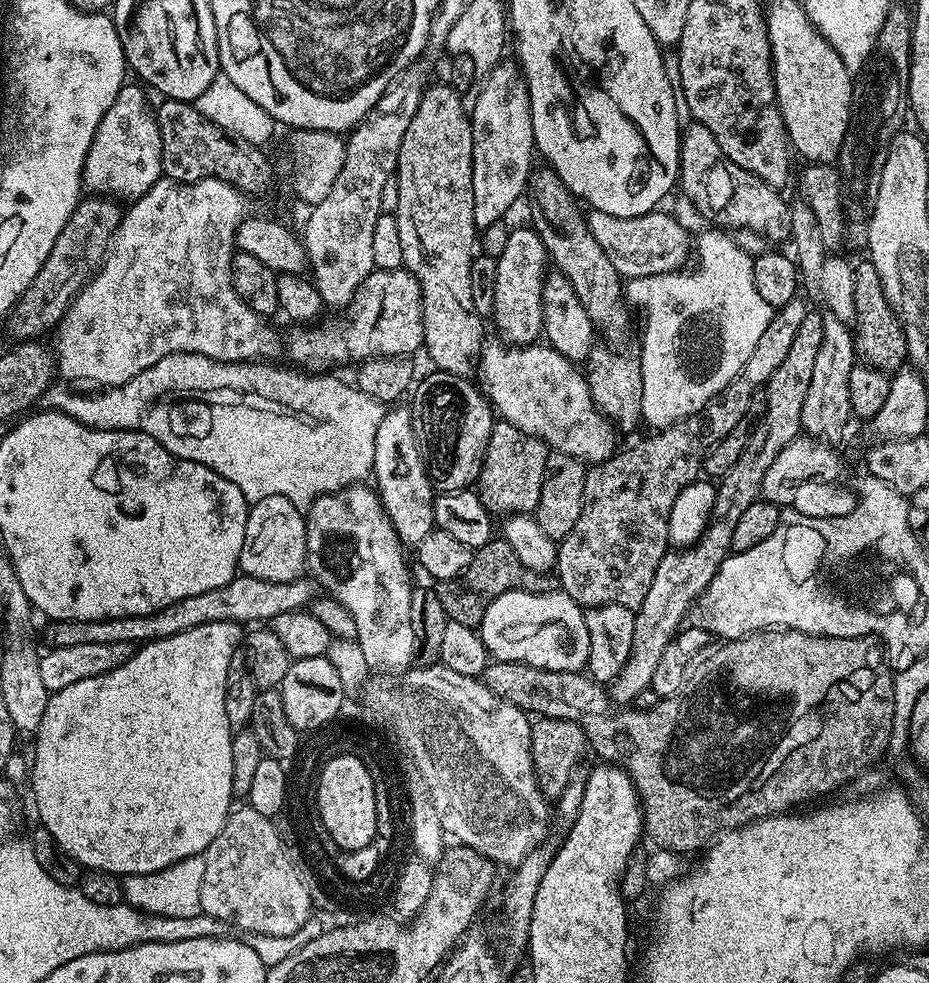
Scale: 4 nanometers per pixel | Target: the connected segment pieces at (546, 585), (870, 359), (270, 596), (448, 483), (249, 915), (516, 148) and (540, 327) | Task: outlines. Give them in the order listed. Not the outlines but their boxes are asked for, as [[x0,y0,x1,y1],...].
[[438,538,554,628],[854,258,908,374],[44,574,317,648],[410,370,494,493],[200,806,308,935],[470,63,534,230],[490,227,550,346]]

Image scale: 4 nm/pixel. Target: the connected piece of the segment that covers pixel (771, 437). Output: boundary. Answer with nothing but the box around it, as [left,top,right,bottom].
[606,310,822,706]

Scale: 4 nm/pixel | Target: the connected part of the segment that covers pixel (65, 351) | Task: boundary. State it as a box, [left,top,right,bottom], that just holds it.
[54,178,282,388]

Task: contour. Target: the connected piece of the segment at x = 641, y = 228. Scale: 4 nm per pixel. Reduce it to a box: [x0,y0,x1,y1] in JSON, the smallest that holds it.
[587,210,694,281]

